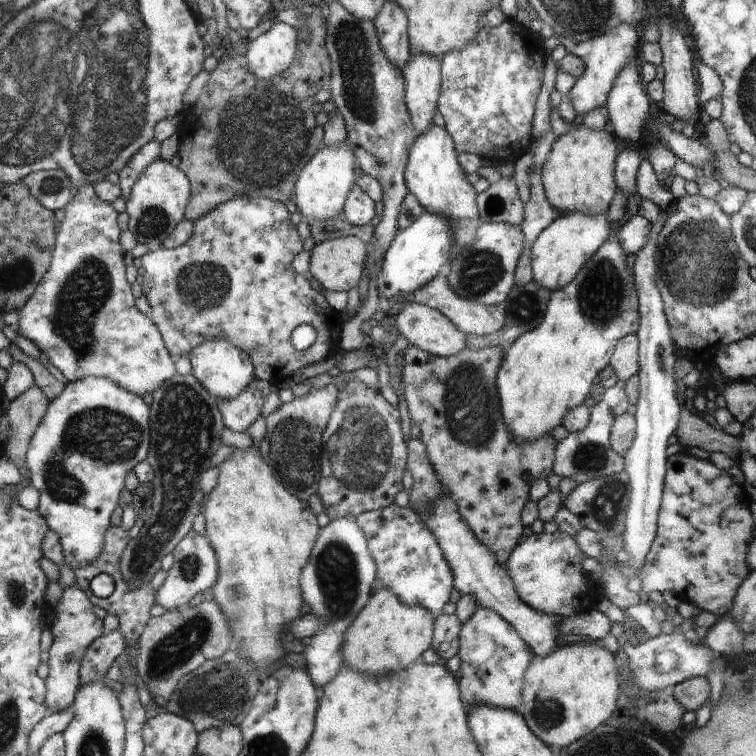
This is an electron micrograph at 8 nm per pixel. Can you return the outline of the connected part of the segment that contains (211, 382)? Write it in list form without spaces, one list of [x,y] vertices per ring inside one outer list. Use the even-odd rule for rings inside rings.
[[[224,338],[203,341],[189,354],[191,374],[217,400],[238,397],[251,384],[252,376],[255,376],[255,368],[252,368],[250,358],[251,356],[243,349]]]

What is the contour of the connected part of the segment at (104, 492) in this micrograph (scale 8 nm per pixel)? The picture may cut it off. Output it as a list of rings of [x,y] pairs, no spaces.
[[[89,377],[82,381],[69,382],[60,396],[51,402],[51,408],[48,410],[47,416],[44,418],[43,424],[39,427],[35,438],[32,440],[31,448],[27,457],[27,466],[31,471],[31,484],[38,488],[41,493],[41,506],[39,512],[47,519],[51,530],[60,534],[61,542],[67,556],[67,563],[71,565],[73,570],[86,567],[91,563],[97,562],[106,551],[107,535],[112,527],[112,516],[118,510],[122,492],[126,488],[126,480],[130,476],[130,472],[149,459],[151,454],[152,428],[151,428],[151,410],[153,406],[148,406],[148,402],[137,393],[122,387],[118,382],[109,377]]]

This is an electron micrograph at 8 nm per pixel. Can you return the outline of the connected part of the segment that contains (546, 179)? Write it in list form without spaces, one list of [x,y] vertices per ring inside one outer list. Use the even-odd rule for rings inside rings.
[[[569,124],[565,134],[558,135],[547,155],[541,173],[541,184],[552,208],[568,213],[605,214],[616,195],[614,160],[618,146],[612,134],[593,130],[584,124]]]

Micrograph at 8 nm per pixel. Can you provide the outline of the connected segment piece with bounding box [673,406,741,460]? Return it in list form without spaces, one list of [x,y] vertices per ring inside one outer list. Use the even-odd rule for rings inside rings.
[[[680,406],[678,427],[674,441],[678,441],[684,449],[698,447],[706,452],[720,452],[725,456],[737,459],[740,451],[740,437],[728,435],[720,428],[713,428],[700,414],[692,414],[687,408]]]

